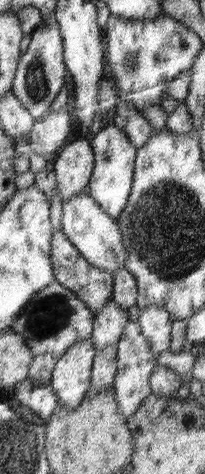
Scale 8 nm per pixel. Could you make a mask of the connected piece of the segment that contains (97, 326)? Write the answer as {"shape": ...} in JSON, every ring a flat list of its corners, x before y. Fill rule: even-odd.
{"shape":[[111,299,105,309,95,315,91,340,95,343,97,351,117,345,123,338,128,322,128,310]]}

